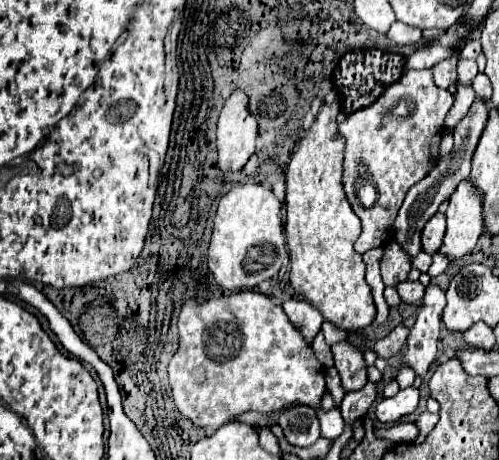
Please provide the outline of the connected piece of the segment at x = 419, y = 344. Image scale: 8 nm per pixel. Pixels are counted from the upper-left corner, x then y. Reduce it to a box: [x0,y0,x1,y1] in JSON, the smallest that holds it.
[402,286,446,378]

